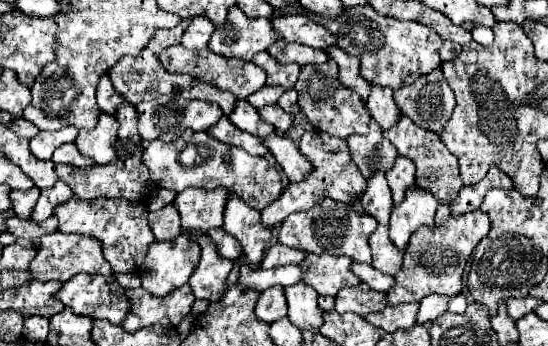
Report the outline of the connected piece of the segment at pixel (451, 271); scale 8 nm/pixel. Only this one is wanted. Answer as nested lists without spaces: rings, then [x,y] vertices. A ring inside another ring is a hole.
[[[481,210],[463,214],[457,218],[449,218],[441,226],[435,226],[431,232],[423,228],[411,236],[411,244],[405,250],[405,260],[401,272],[395,276],[395,284],[387,292],[387,300],[391,306],[405,302],[419,302],[427,294],[445,294],[453,296],[461,292],[461,276],[467,258],[473,254],[479,240],[489,232],[489,216]]]

